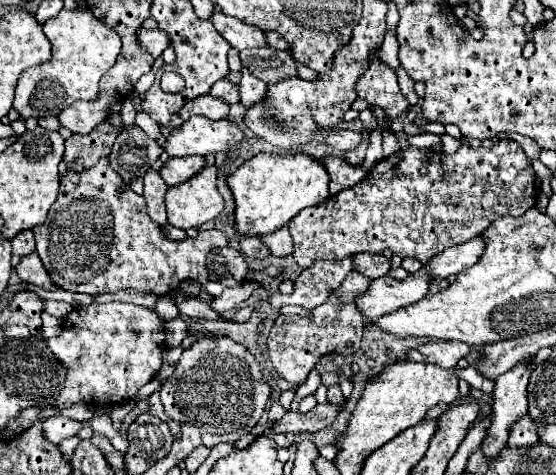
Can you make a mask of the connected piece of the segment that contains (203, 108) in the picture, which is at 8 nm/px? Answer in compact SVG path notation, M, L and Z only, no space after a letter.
M205 94L203 98L193 98L181 110L183 110L183 120L189 120L189 116L193 114L203 114L211 120L221 120L229 116L229 108L231 108L229 102L223 102L211 94Z

